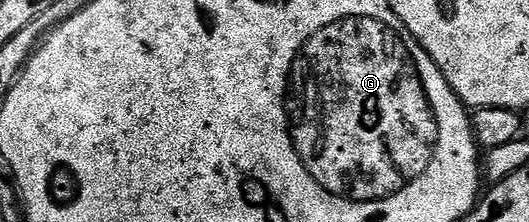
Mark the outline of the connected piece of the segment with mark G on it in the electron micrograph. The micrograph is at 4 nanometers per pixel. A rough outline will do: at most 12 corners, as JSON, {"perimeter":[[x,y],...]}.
{"perimeter":[[346,16],[291,61],[313,179],[383,200],[439,127],[404,37]]}

